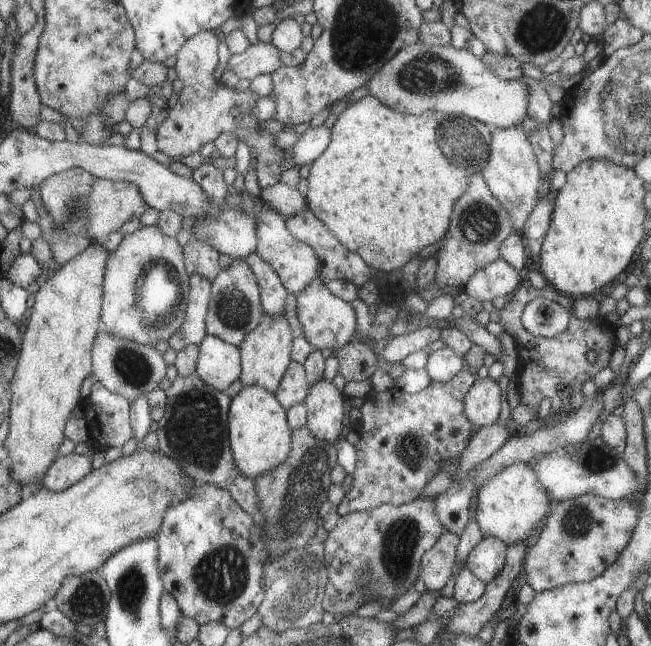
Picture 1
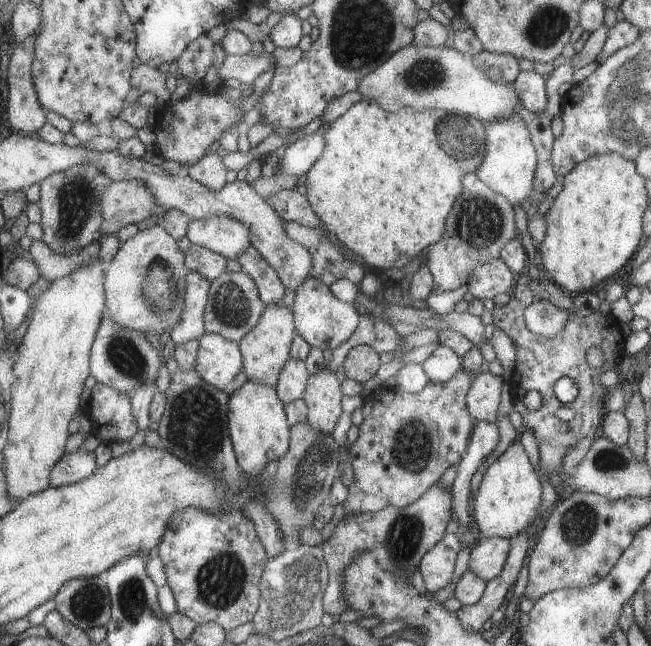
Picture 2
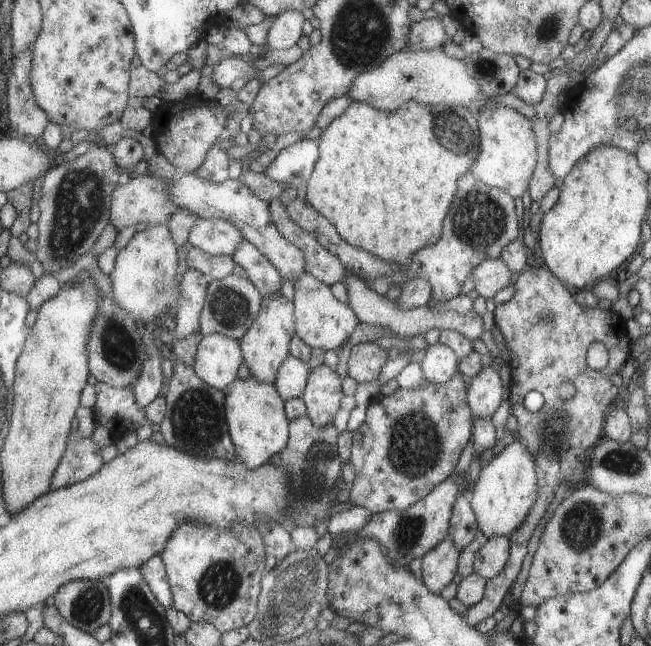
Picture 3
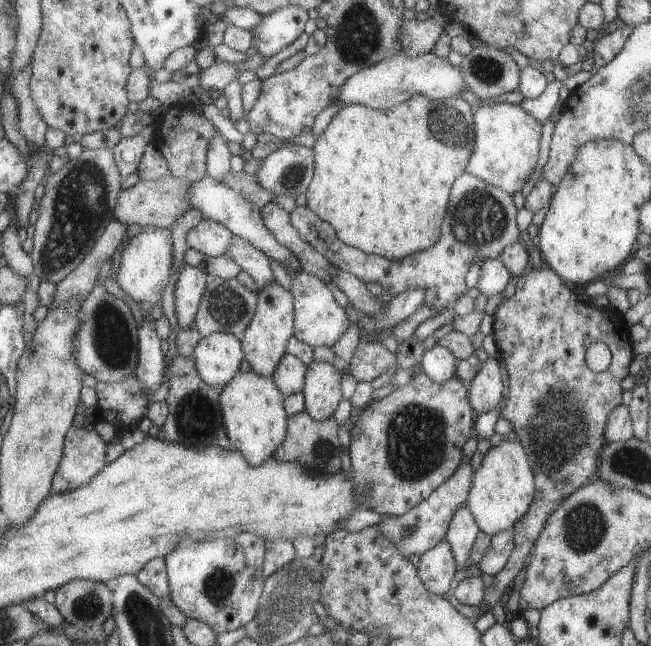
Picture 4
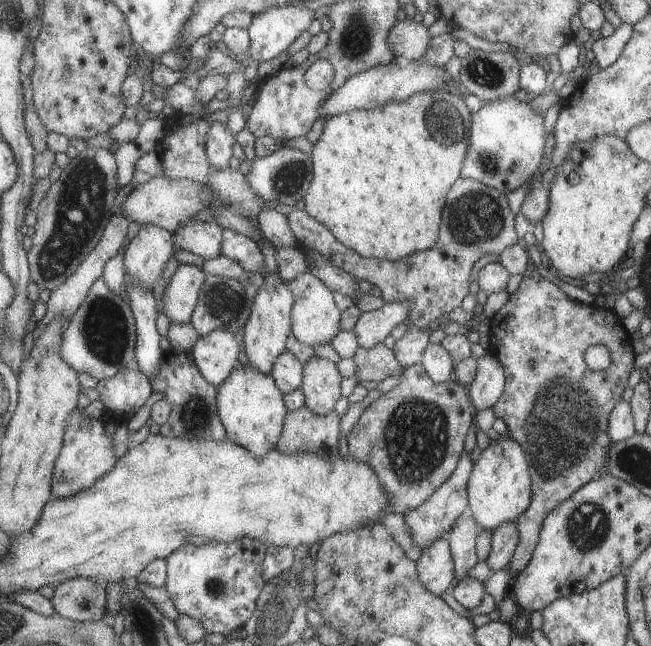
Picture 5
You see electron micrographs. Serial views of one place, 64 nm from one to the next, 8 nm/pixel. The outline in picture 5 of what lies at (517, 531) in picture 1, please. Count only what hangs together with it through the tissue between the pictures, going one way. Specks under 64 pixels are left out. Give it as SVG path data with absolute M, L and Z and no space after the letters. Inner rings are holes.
M508 434L502 435L496 441L490 441L481 450L479 458L472 467L468 478L467 512L478 524L480 529L493 530L504 522L516 520L521 512L529 506L532 496L532 478L527 472L527 457L521 450L521 445Z

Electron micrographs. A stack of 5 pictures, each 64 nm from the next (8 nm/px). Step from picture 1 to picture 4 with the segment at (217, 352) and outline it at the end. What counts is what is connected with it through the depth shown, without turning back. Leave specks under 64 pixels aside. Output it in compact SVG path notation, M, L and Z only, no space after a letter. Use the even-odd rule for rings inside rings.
M221 332L200 338L193 349L193 359L199 378L210 387L222 389L236 375L241 364L239 342Z

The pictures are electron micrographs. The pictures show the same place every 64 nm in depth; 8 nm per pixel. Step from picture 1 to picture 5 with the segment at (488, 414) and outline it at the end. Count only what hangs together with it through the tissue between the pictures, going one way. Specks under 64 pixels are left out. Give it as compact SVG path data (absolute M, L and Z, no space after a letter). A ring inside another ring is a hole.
M485 351L482 356L475 360L476 372L475 378L471 381L469 387L469 396L472 397L472 403L477 410L487 410L493 408L497 399L504 394L503 369L497 362L497 357L493 351Z

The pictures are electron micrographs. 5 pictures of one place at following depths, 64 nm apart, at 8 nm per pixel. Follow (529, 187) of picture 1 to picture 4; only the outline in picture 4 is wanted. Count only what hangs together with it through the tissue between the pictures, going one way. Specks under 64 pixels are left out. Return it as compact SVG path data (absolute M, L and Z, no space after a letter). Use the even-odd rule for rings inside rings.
M491 102L473 112L473 124L476 140L465 172L510 195L519 192L539 156L541 122L529 116L519 104Z

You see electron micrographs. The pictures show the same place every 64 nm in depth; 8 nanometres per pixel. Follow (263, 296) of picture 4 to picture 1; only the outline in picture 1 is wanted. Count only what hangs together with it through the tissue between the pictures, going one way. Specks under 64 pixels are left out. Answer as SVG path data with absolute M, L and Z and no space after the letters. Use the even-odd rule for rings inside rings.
M263 314L260 324L239 344L241 354L241 387L257 386L275 394L291 363L292 330L287 316Z

